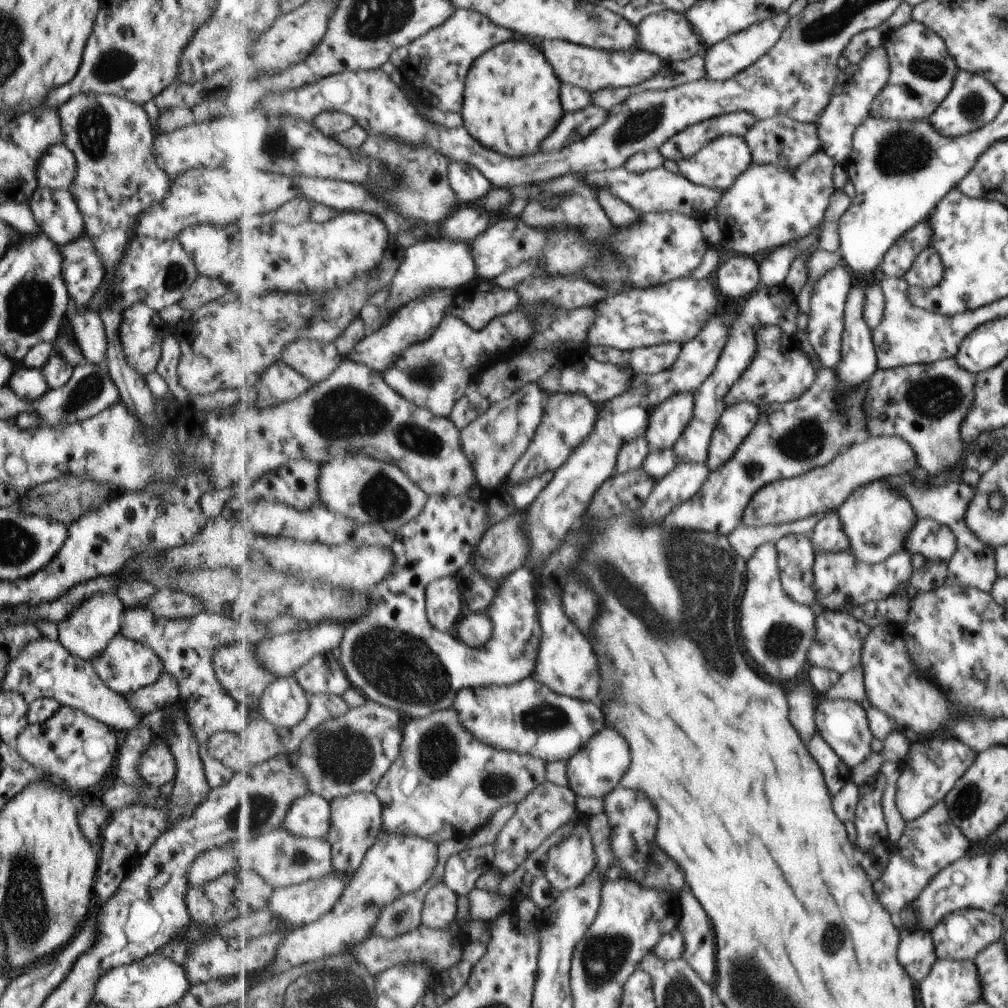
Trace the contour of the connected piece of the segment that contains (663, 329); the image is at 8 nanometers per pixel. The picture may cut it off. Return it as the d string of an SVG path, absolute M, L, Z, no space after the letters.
M677 279L670 283L656 285L655 287L643 289L631 289L625 293L609 295L605 300L597 304L596 319L588 334L588 344L593 346L611 346L619 350L630 352L641 347L655 346L661 343L678 342L688 343L694 339L702 328L715 316L721 302L715 296L715 286L707 279L697 280Z

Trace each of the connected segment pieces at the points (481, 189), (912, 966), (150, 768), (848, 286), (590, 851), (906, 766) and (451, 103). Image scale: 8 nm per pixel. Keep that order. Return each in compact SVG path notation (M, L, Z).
M453 161L450 164L450 185L458 194L458 200L462 206L471 206L477 204L493 187L492 182L479 170L471 164Z
M921 929L911 931L902 937L899 949L899 960L909 976L913 976L915 982L922 982L932 970L935 964L936 952L930 933Z
M167 744L151 745L140 756L138 773L149 787L157 790L175 778L175 763Z
M843 261L814 282L810 296L810 321L808 324L808 340L818 358L825 366L835 369L842 357L842 340L845 332L846 302L854 286L854 274Z
M578 822L575 830L548 853L546 878L561 892L581 886L598 867L590 829Z
M957 738L929 739L910 743L907 755L900 762L895 804L905 822L925 814L934 804L941 802L957 780L970 768L976 752Z
M457 9L451 18L426 35L415 39L408 49L409 60L405 62L409 70L403 70L406 84L417 92L421 103L445 112L461 114L464 107L466 80L474 62L501 43L509 42L513 31L498 25L479 11Z

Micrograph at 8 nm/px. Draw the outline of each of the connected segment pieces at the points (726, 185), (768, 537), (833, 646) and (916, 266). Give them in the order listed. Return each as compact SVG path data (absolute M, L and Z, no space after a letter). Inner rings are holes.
M725 135L709 143L697 155L679 162L681 174L696 185L710 189L727 191L739 180L742 174L754 163L754 155L746 137Z
M818 515L792 523L761 525L760 527L750 527L740 523L733 532L728 534L728 539L731 546L745 560L749 560L762 544L771 542L777 544L784 536L804 534L811 538L817 523Z
M821 611L818 614L818 632L809 652L809 666L833 669L840 675L849 671L859 671L862 666L862 652L865 647L866 636L872 629L866 622L857 619L851 611Z
M931 246L925 248L914 260L910 270L903 275L909 286L928 289L942 279L943 265L940 254Z

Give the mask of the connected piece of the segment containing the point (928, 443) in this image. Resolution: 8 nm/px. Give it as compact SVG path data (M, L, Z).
M954 357L929 364L914 364L909 367L878 369L864 390L864 412L867 418L868 435L876 437L903 437L914 449L916 464L925 473L936 475L956 467L964 449L961 422L974 398L974 375L963 369Z

